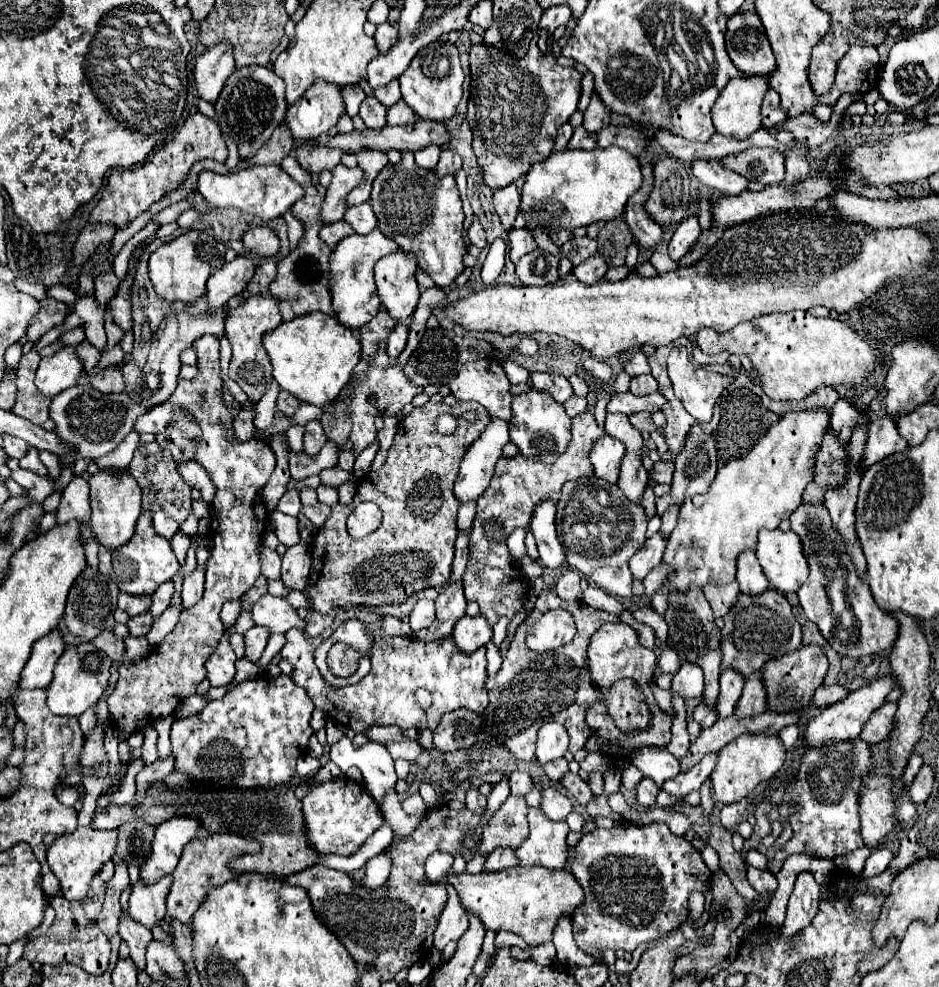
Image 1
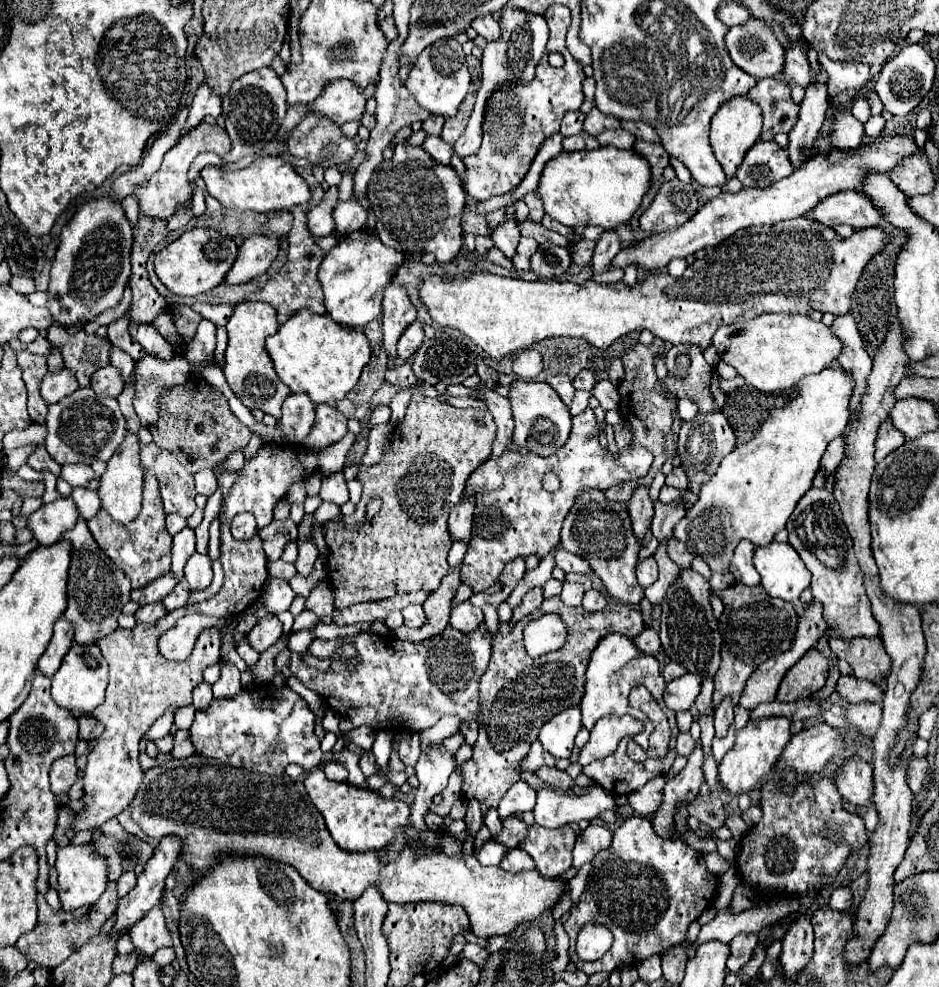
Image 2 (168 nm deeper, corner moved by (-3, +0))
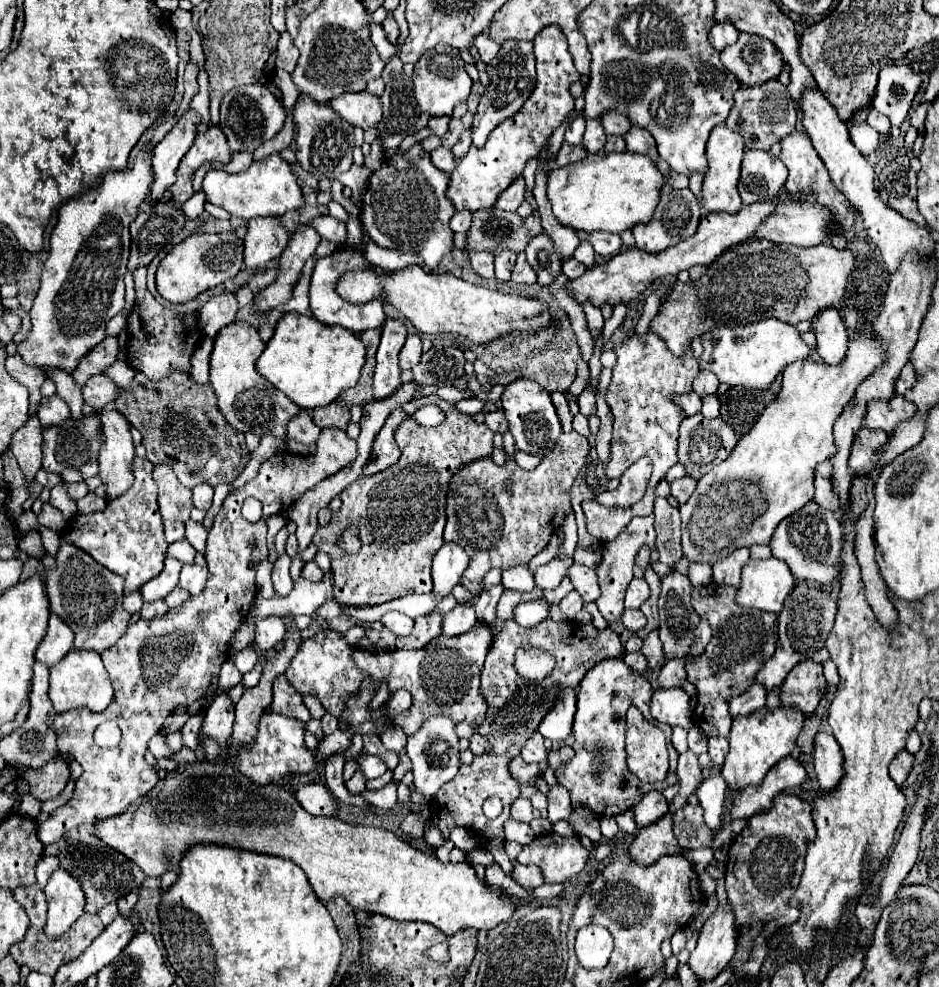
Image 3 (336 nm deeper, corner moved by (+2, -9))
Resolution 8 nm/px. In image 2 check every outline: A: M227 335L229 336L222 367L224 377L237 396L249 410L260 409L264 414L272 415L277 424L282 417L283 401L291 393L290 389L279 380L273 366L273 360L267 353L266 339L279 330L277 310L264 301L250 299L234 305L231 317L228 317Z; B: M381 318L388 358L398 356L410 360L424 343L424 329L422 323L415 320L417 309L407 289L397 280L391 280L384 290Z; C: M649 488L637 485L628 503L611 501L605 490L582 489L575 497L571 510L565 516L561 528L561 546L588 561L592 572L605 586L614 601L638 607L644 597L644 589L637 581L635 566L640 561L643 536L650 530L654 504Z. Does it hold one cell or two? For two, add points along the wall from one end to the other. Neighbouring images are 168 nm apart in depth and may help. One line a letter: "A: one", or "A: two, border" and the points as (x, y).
A: one
B: two, border (415, 320), (398, 337), (395, 345), (397, 355)
C: two, border (626, 503), (633, 532), (640, 540)

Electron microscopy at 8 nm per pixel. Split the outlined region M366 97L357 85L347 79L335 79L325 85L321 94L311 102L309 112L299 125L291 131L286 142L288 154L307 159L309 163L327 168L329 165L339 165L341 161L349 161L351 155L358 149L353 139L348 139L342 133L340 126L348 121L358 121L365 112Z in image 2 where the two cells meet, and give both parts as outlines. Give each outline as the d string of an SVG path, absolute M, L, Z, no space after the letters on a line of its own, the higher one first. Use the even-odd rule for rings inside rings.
M335 79L325 85L324 89L321 90L321 94L308 106L309 112L326 117L335 125L341 126L348 121L360 120L366 109L365 103L366 97L364 97L362 90L357 85L347 79Z
M308 112L308 115L291 131L286 142L288 154L307 159L309 163L327 168L349 161L358 149L353 139L342 133L340 126L326 117Z

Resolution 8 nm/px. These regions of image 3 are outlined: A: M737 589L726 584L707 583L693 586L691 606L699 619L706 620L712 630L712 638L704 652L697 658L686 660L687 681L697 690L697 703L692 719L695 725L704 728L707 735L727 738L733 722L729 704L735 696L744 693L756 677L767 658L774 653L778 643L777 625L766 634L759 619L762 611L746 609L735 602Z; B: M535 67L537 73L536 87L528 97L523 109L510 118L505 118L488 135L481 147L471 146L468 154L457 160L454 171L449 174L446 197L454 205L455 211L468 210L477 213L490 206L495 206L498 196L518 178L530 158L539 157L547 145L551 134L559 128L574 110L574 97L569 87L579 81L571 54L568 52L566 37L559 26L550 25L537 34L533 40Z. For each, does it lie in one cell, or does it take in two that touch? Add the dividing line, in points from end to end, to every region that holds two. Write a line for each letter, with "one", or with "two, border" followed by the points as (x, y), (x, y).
A: one
B: one

